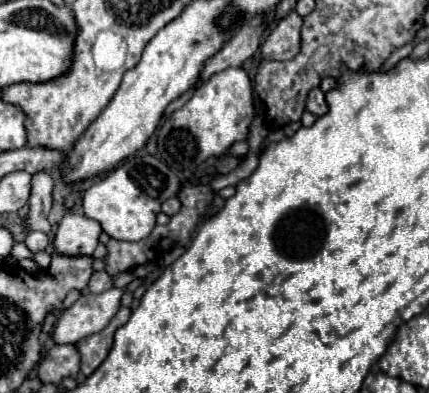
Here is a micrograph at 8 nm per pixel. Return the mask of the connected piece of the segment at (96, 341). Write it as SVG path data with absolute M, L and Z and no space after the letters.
M121 307L117 311L117 315L111 319L111 323L103 331L99 331L95 335L89 335L89 337L81 339L75 345L77 351L79 351L79 355L81 355L81 373L83 375L91 375L103 363L103 359L107 357L107 353L109 353L109 349L113 345L115 331L121 325L127 323L129 315L131 315L131 309L129 307Z

